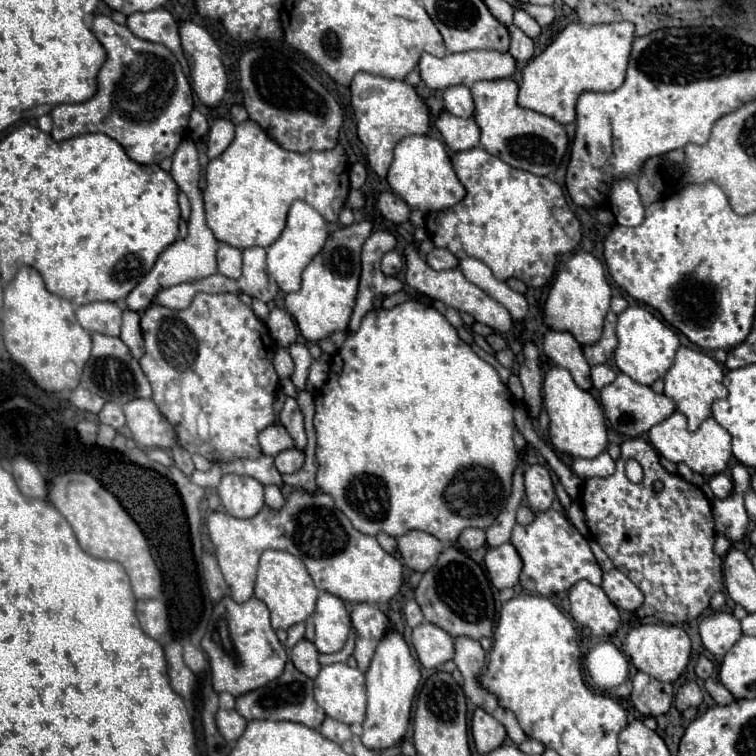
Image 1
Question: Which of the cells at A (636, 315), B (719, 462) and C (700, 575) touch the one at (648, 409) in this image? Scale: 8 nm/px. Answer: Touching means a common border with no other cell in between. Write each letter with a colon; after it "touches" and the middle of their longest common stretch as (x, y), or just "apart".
A: touches (634, 379)
B: touches (659, 422)
C: touches (634, 436)

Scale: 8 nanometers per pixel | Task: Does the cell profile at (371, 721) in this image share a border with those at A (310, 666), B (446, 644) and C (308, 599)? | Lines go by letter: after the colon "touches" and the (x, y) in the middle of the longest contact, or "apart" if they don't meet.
A: apart
B: touches (414, 654)
C: apart

